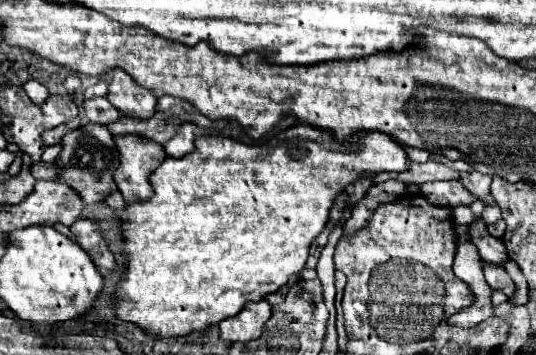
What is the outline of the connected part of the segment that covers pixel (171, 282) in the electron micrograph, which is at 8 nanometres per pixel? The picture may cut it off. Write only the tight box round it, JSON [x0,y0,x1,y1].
[111,125,407,337]

